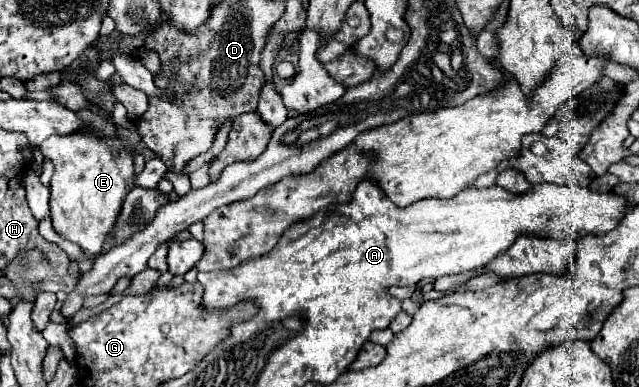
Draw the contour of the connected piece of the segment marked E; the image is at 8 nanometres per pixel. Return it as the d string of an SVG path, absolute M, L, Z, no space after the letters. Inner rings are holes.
M78 110L82 114L82 120L86 124L86 130L70 134L68 136L54 136L42 142L40 150L46 158L50 158L56 166L52 182L50 182L50 218L54 230L64 236L70 242L76 242L82 250L90 254L102 254L104 252L104 242L110 238L116 218L122 210L122 202L126 194L130 192L130 186L134 186L134 163L130 154L118 137L116 126L102 118L100 114L92 110ZM117 148L117 155L114 157L112 150Z

